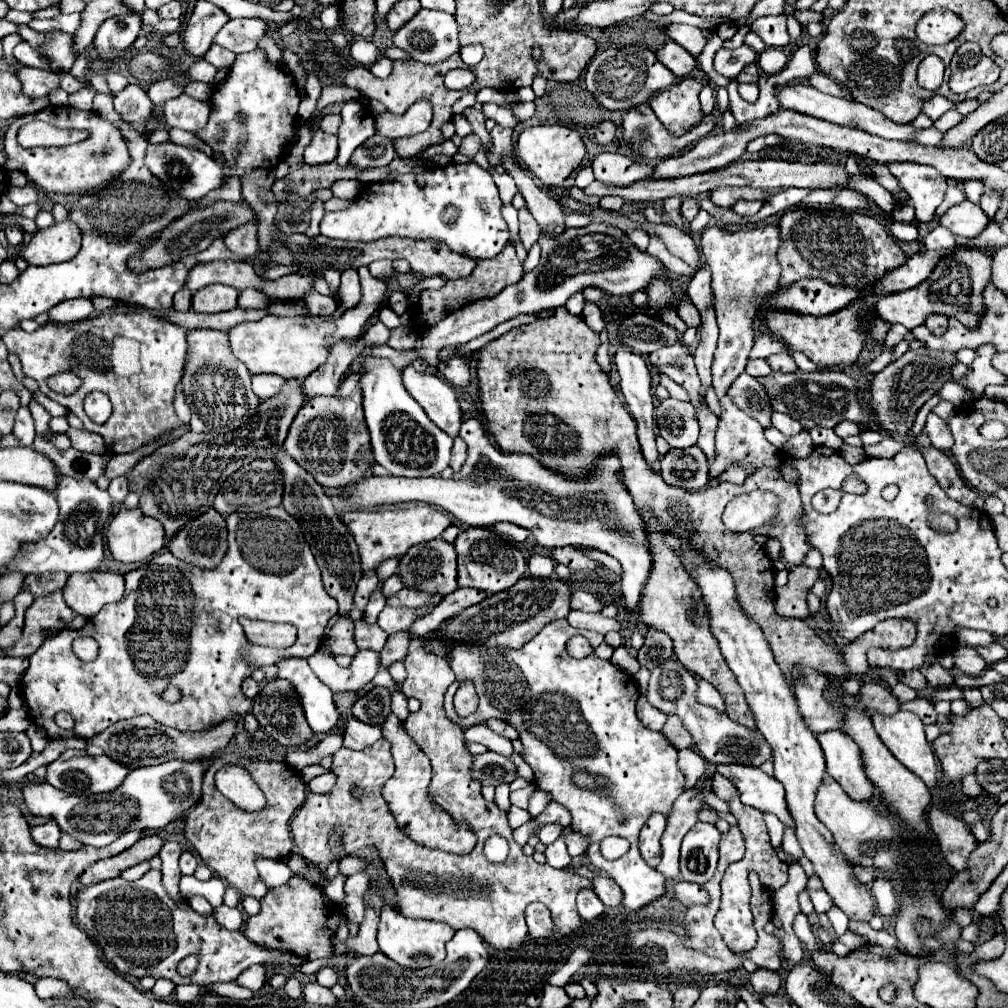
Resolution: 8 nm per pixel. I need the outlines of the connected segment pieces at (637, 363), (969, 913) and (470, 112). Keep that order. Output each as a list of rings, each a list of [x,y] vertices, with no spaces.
[[[623,344],[619,346],[617,354],[615,354],[615,364],[621,376],[621,394],[625,396],[625,402],[629,406],[631,416],[637,420],[637,440],[643,452],[643,458],[647,460],[647,464],[651,468],[657,470],[657,462],[659,462],[659,452],[655,446],[655,432],[653,432],[653,396],[651,396],[651,374],[647,368],[647,362],[643,356],[635,356],[629,348],[623,348]]]
[[[957,908],[957,912],[953,914],[953,920],[959,926],[969,926],[973,922],[973,910],[971,908]]]
[[[467,108],[465,112],[467,112],[467,120],[473,126],[473,132],[481,138],[481,142],[487,146],[487,152],[489,152],[489,148],[491,148],[491,136],[489,136],[489,132],[485,128],[485,116],[481,112],[477,112],[475,108]]]

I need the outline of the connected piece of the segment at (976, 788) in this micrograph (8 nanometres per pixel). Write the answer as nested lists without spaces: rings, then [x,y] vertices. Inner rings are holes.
[[[971,774],[971,776],[965,776],[963,780],[961,780],[961,792],[963,792],[963,796],[967,796],[967,798],[979,798],[979,796],[983,796],[983,794],[987,794],[983,788],[981,788],[981,784],[977,782],[977,778]]]

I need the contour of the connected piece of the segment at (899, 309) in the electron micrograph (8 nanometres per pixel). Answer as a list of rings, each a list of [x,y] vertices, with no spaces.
[[[969,248],[957,250],[955,254],[941,260],[941,264],[937,264],[937,268],[933,270],[933,276],[929,276],[927,282],[911,290],[879,298],[875,304],[875,310],[883,320],[891,324],[895,322],[903,324],[909,330],[921,326],[925,318],[933,312],[953,316],[967,328],[975,328],[979,326],[979,316],[983,314],[983,290],[989,284],[989,276],[991,276],[989,254],[983,254],[979,250],[969,250]]]

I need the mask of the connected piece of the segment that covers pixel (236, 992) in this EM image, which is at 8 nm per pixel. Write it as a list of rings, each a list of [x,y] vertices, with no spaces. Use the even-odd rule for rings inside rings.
[[[227,982],[227,984],[213,984],[209,990],[215,990],[219,996],[233,998],[233,1000],[249,1000],[253,998],[253,992],[249,988],[241,988],[237,982]]]

